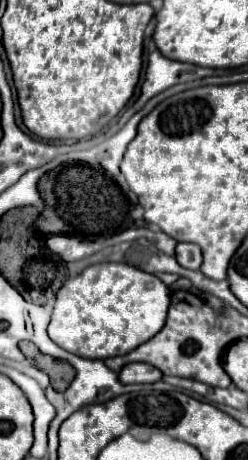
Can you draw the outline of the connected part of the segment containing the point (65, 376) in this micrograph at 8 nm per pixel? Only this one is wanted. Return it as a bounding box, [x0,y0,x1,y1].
[19,341,75,391]

